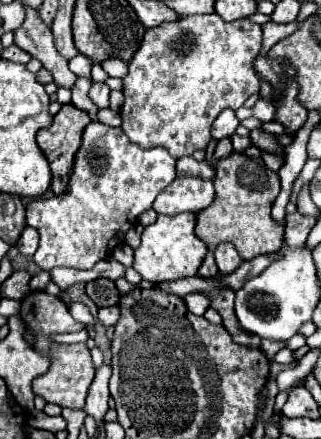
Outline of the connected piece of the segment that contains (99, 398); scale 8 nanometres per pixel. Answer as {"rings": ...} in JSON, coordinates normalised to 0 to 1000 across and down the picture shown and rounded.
{"rings":[[[318,831],[299,845],[299,859],[293,859],[293,868],[280,877],[280,891],[274,891],[274,904],[268,904],[262,936],[268,936],[268,945],[293,950],[299,959],[312,959],[336,936],[336,909],[343,909],[336,863],[343,863],[343,845],[349,841],[336,831]]]}

